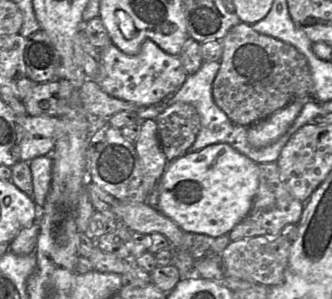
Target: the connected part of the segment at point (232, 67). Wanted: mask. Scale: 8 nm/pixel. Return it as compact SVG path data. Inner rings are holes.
M240 22L222 39L221 67L212 85L216 105L237 125L250 127L297 99L313 99L314 82L306 57L293 45L256 32Z

